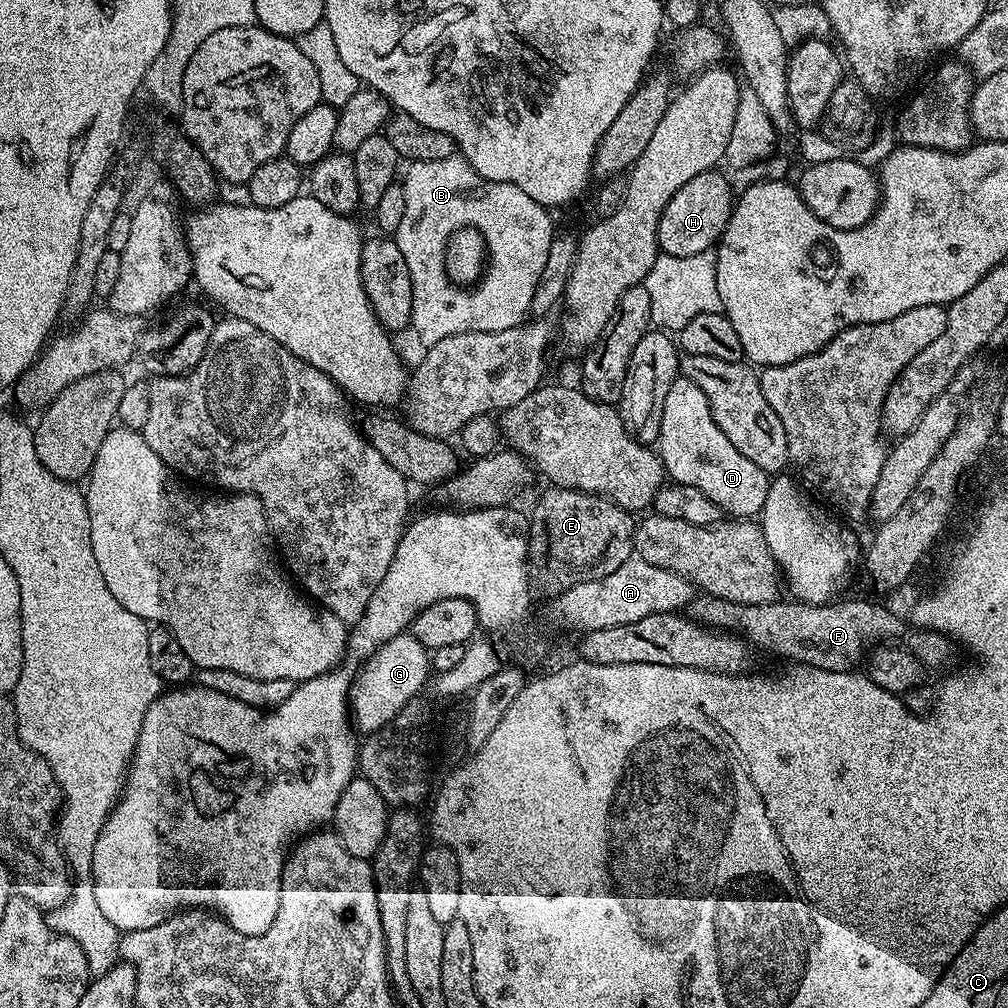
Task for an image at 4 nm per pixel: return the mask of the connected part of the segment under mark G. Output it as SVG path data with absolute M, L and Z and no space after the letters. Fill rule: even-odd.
M411 634L390 638L371 658L365 660L353 679L350 693L350 720L355 731L371 734L395 718L409 700L417 699L430 680L430 652Z

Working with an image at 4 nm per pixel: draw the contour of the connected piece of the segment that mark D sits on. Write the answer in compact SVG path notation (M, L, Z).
M682 374L677 375L662 405L658 455L664 463L665 473L675 483L702 490L702 494L706 494L710 502L718 502L720 509L729 517L759 517L766 502L769 473L734 450L734 442L718 430L718 422L714 422L714 414L710 414L710 402L706 402L706 394L702 394L701 388L694 386L694 382Z

